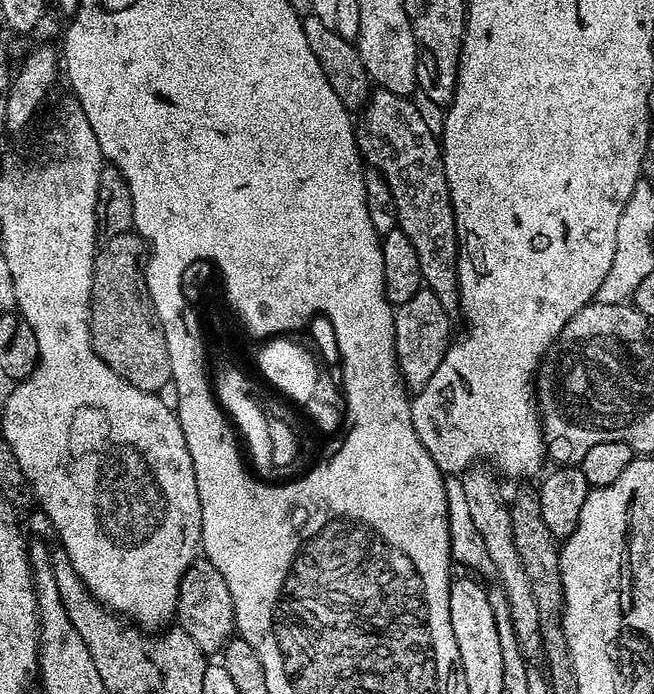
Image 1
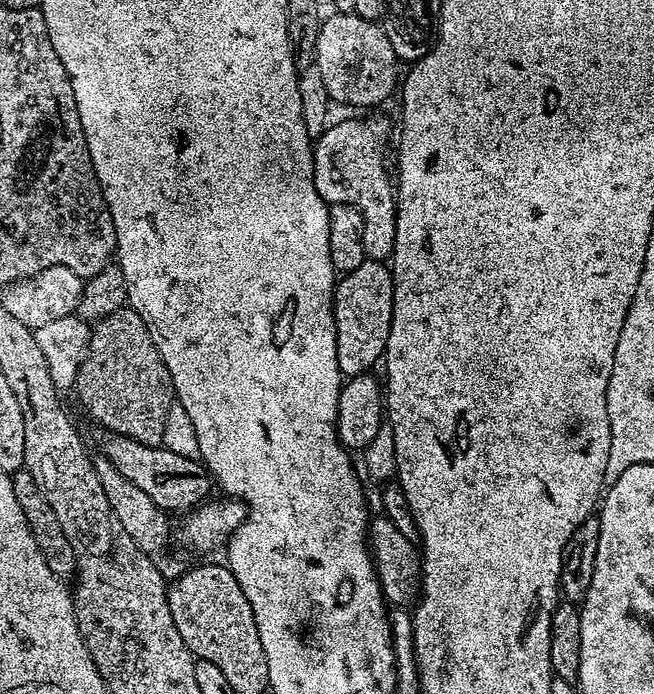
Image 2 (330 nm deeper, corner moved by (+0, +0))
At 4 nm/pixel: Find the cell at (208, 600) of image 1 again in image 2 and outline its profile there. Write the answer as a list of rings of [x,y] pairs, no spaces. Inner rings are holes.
[[[97,455],[93,459],[92,465],[98,474],[98,482],[102,482],[102,490],[106,494],[106,500],[118,516],[118,522],[125,527],[126,534],[154,562],[156,568],[166,580],[173,580],[181,576],[184,565],[168,556],[167,552],[170,544],[171,517],[164,509],[158,507],[148,494],[143,493],[141,488],[134,486],[134,482],[122,478],[122,474],[118,474],[118,469],[114,467],[114,462],[110,462],[104,455]]]

